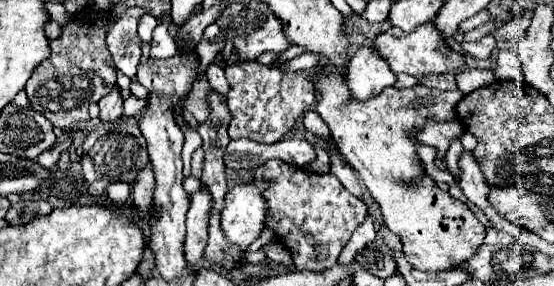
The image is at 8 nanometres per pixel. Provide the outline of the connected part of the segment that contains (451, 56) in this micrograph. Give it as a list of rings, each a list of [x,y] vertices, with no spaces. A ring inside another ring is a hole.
[[[420,25],[420,29],[412,31],[412,33],[404,33],[398,27],[390,27],[384,33],[378,33],[374,39],[374,49],[380,57],[384,57],[390,65],[390,69],[398,75],[398,73],[408,73],[414,77],[422,77],[422,75],[430,75],[430,73],[448,73],[452,69],[460,69],[464,65],[464,55],[456,53],[454,49],[448,49],[442,41],[440,35],[436,33],[434,25]]]

